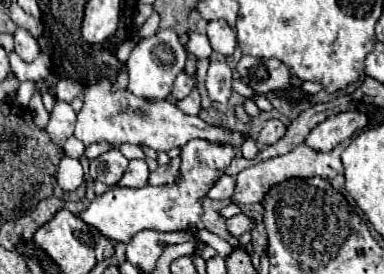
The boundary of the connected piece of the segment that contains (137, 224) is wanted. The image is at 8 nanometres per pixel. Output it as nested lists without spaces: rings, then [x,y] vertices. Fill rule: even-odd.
[[[189,140],[185,148],[181,148],[181,176],[177,184],[167,186],[143,186],[143,188],[125,188],[113,186],[101,196],[95,196],[91,204],[79,214],[79,218],[97,228],[111,242],[127,244],[141,230],[159,230],[159,232],[175,232],[193,228],[201,220],[201,200],[213,182],[223,176],[225,168],[235,158],[237,148],[231,144],[215,144],[211,140]]]

